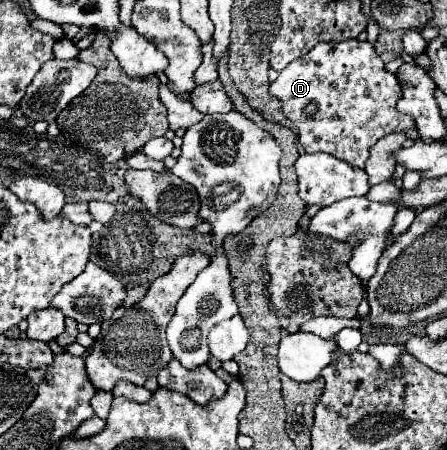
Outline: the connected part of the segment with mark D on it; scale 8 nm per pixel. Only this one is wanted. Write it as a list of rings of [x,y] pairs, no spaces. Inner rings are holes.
[[[345,40],[345,42],[323,42],[293,60],[275,82],[271,82],[269,92],[281,100],[283,114],[295,124],[297,138],[305,152],[325,152],[355,168],[365,168],[371,146],[391,132],[415,130],[411,116],[397,112],[397,102],[401,98],[401,86],[395,74],[383,68],[383,60],[377,56],[369,42]]]

